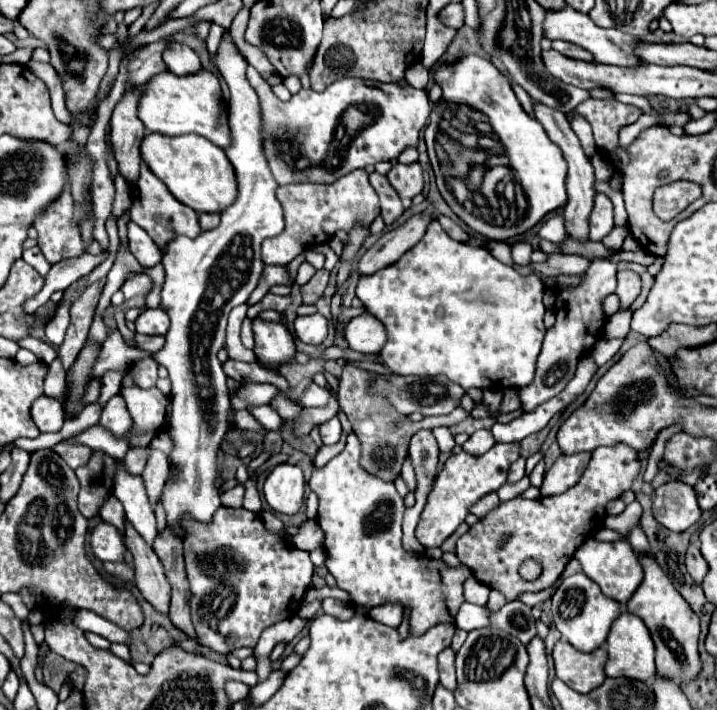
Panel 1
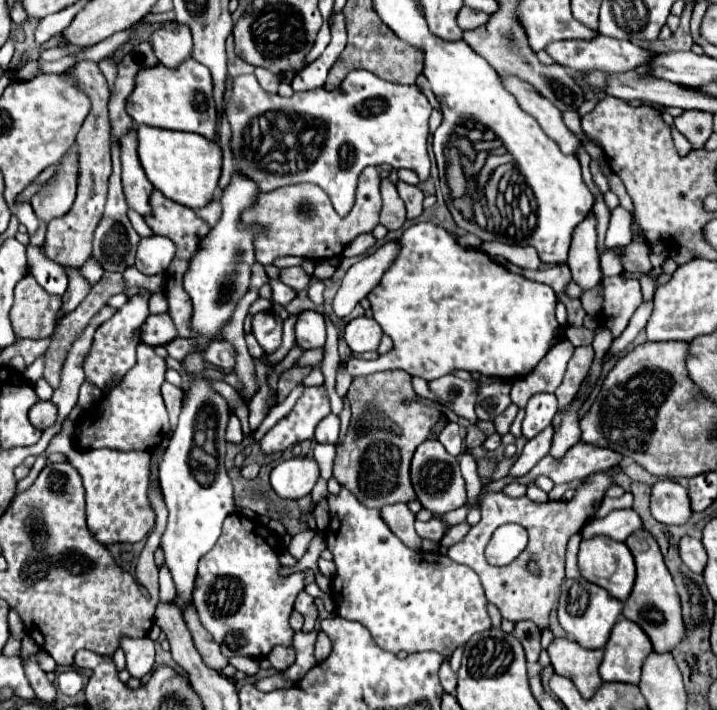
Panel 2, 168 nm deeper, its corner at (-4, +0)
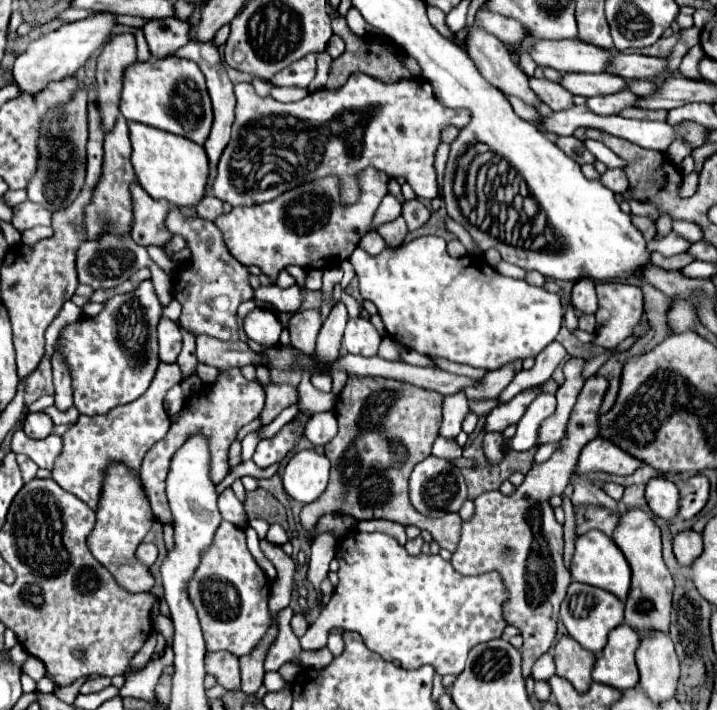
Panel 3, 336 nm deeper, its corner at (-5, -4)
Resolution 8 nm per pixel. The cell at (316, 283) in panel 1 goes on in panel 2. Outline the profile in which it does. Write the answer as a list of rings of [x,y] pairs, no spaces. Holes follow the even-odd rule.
[[[320,261],[320,263],[316,263],[316,271],[314,271],[314,277],[324,281],[324,279],[330,279],[334,271],[336,271],[336,267],[334,267],[330,261]]]

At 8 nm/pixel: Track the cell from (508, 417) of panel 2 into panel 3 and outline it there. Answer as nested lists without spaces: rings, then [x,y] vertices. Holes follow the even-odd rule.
[[[487,433],[483,437],[483,449],[491,463],[499,463],[503,459],[503,433]]]

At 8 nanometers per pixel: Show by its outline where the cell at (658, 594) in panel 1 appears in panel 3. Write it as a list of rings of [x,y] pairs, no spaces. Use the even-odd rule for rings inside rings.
[[[631,509],[623,515],[613,531],[613,541],[623,551],[631,565],[631,591],[625,601],[625,625],[633,627],[639,635],[649,633],[669,633],[671,625],[671,595],[673,579],[661,557],[661,533],[653,519],[639,509]]]

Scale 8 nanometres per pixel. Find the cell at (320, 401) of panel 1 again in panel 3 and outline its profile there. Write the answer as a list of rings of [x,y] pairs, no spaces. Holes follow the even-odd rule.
[[[263,427],[261,429],[257,429],[257,431],[253,431],[253,433],[249,433],[245,439],[243,439],[243,461],[249,461],[251,457],[253,457],[253,451],[255,451],[255,447],[257,447],[257,443],[261,441],[261,433],[263,433]]]

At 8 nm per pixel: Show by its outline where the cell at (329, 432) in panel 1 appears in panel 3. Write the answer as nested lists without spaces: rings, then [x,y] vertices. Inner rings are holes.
[[[329,411],[313,415],[311,421],[307,423],[305,435],[307,435],[307,439],[313,445],[325,445],[325,443],[329,443],[337,435],[337,419],[335,419],[335,415],[329,413]]]

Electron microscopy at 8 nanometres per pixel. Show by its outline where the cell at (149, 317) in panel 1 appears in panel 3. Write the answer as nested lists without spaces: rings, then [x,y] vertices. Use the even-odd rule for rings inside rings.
[[[163,317],[157,325],[157,339],[159,339],[159,357],[165,363],[173,363],[181,351],[179,325],[175,321]]]

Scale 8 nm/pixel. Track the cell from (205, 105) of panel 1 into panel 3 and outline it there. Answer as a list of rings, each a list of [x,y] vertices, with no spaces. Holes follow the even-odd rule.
[[[181,57],[151,59],[145,63],[137,61],[127,67],[123,75],[123,93],[119,109],[127,121],[151,125],[167,133],[187,137],[199,145],[205,143],[213,123],[211,99],[205,87],[205,77],[193,61]]]

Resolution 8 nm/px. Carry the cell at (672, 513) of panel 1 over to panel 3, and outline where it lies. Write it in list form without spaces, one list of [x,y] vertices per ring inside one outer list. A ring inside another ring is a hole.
[[[655,477],[647,483],[645,499],[651,511],[661,519],[673,519],[679,515],[679,489],[665,477]]]

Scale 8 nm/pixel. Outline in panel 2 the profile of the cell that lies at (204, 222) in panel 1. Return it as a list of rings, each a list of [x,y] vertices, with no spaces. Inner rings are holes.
[[[212,199],[206,207],[196,209],[196,215],[202,217],[210,227],[214,227],[214,223],[218,223],[218,219],[222,217],[222,207],[220,207],[218,199]]]

